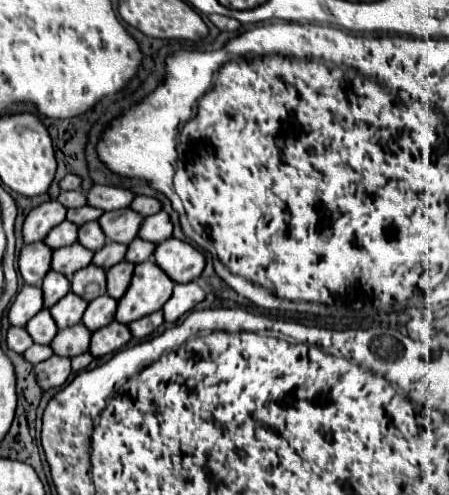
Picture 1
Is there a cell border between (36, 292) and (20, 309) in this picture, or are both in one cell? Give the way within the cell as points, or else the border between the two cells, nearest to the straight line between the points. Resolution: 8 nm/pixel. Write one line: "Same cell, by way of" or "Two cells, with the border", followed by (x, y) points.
Same cell, by way of (17, 305)

